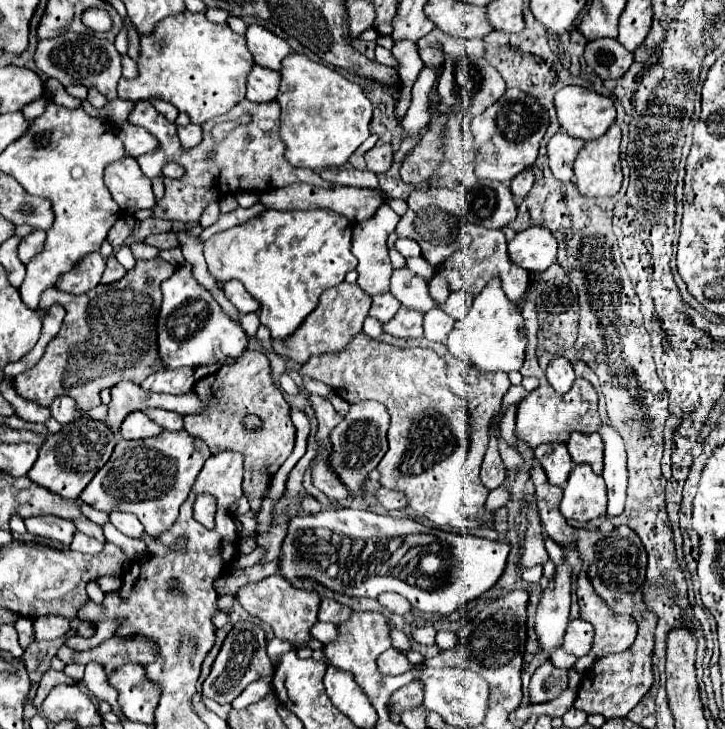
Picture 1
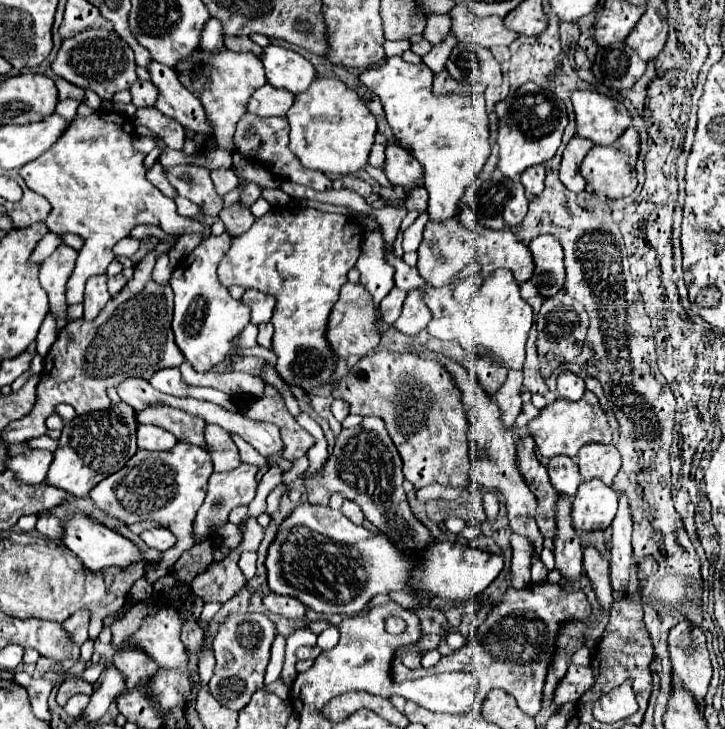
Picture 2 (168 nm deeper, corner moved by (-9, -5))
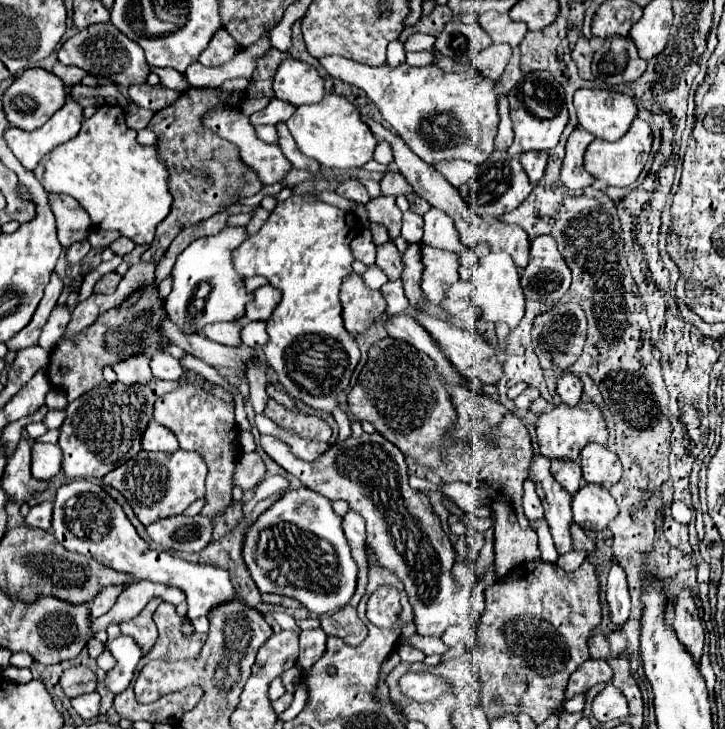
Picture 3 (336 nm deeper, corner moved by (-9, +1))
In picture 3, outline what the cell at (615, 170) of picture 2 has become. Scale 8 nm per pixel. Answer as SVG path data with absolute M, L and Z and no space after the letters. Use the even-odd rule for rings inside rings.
M635 118L629 132L617 140L617 142L605 142L605 140L593 140L585 152L585 170L593 174L599 180L605 180L609 186L629 186L637 180L643 166L647 164L649 152L651 152L651 128L645 120Z

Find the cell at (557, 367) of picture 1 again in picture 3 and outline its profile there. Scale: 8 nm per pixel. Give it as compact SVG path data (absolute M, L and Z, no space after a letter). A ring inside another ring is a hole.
M571 372L563 374L557 382L557 394L567 406L579 404L579 400L583 398L583 384L581 384L579 376L575 376Z

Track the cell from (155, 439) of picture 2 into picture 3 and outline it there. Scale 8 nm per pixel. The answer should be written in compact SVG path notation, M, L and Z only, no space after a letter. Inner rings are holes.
M151 422L147 426L143 440L141 440L141 446L147 452L165 452L165 454L179 450L179 444L177 444L177 438L173 436L173 432L157 422Z

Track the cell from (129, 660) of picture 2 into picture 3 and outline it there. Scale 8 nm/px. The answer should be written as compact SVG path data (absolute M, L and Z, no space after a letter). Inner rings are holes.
M151 600L135 618L121 622L121 632L135 638L137 644L143 648L143 652L147 654L151 650L151 646L155 644L155 636L157 636L157 628L155 622L151 620L151 612L155 612L155 608L159 606L161 600Z

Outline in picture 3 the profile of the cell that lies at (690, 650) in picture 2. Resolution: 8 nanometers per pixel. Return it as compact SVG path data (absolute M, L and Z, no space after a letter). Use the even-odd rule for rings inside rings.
M683 588L677 596L673 628L679 636L679 640L683 642L683 646L687 648L687 652L691 652L693 660L699 664L699 658L701 658L701 652L703 652L705 632L703 632L703 626L701 626L701 618L699 618L699 610L695 606L695 600L693 600L693 596L687 588Z

